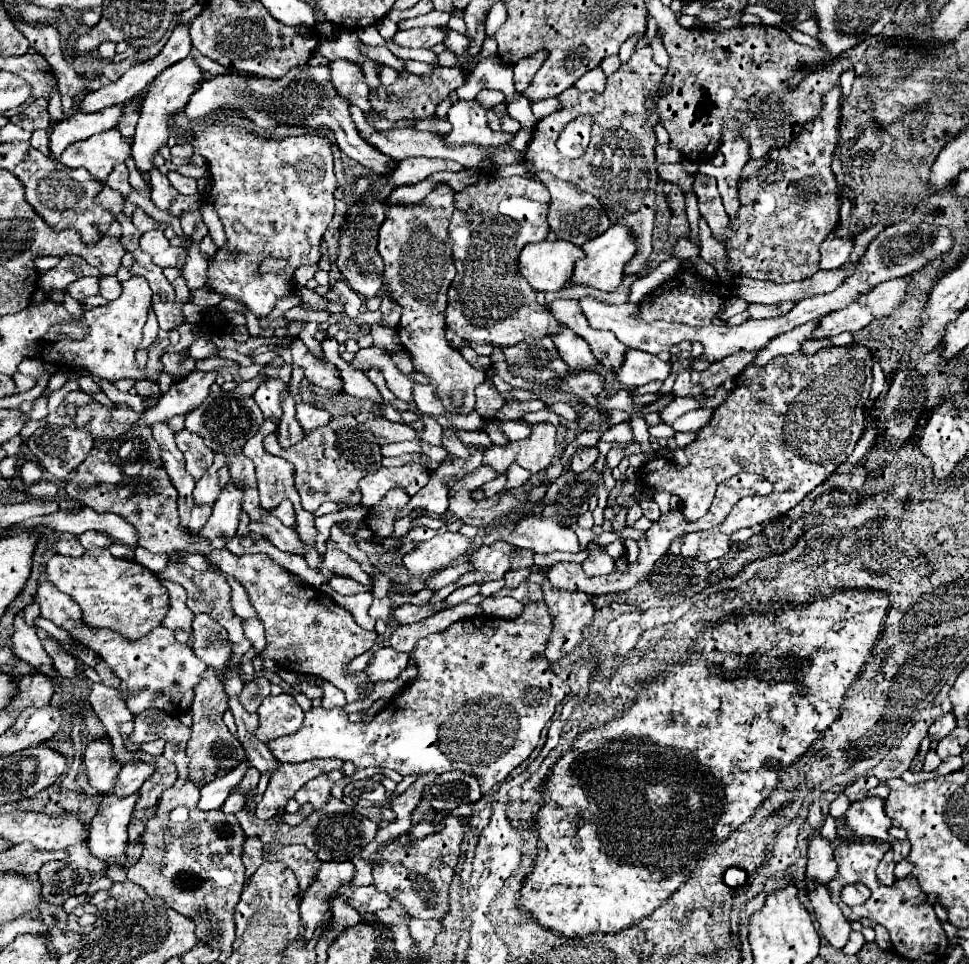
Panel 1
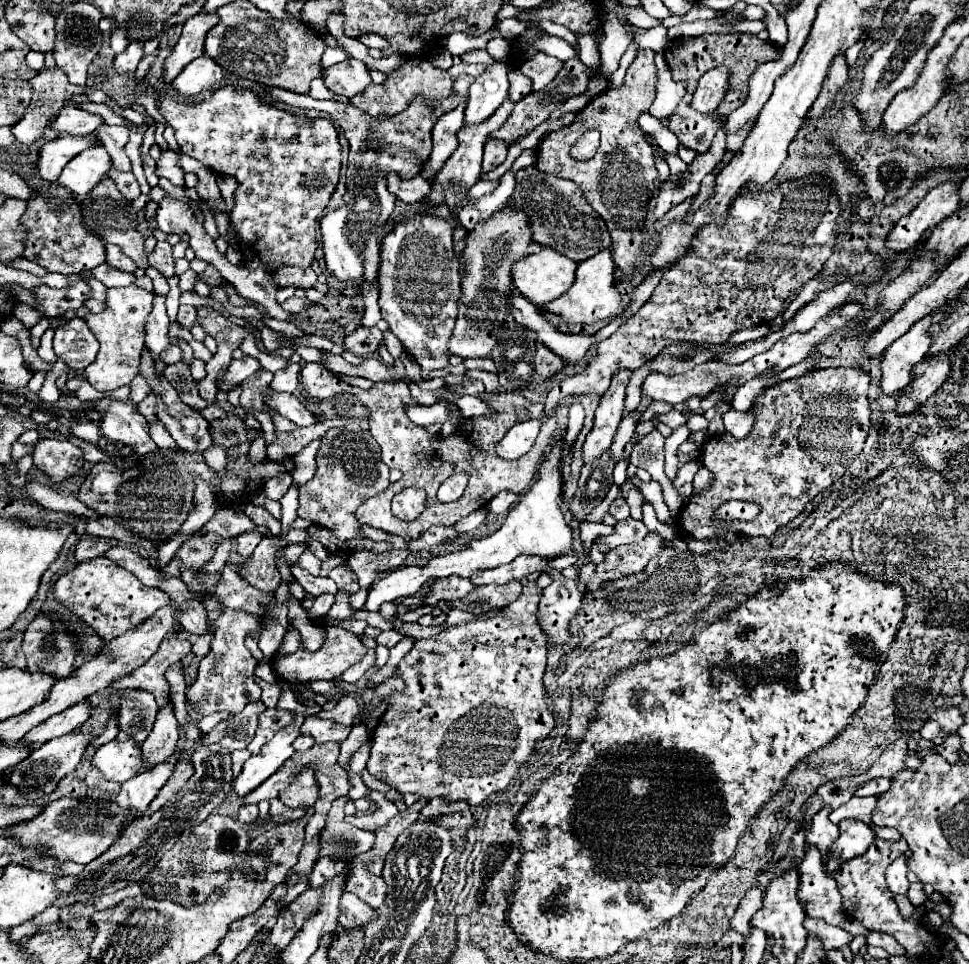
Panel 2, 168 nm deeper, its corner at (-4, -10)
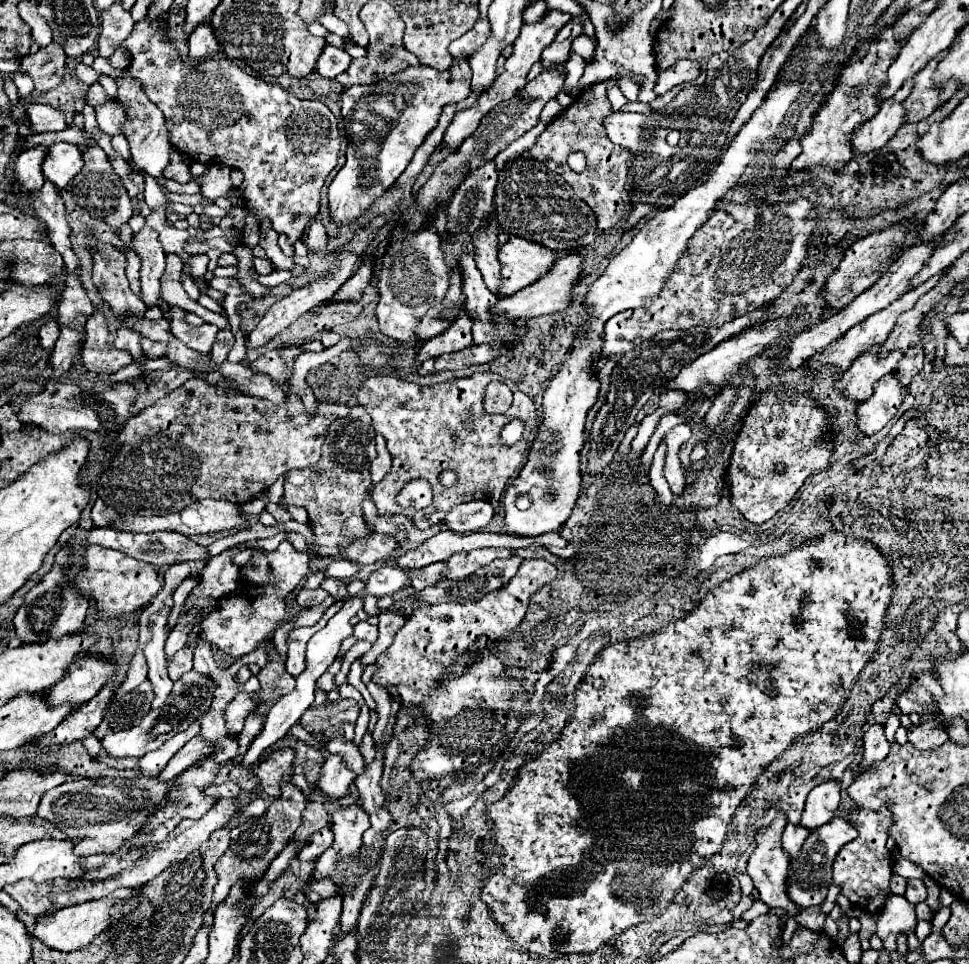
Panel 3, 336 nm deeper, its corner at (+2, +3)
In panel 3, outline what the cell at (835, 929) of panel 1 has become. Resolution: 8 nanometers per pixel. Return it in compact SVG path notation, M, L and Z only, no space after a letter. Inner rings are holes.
M787 823L785 831L783 831L783 849L785 849L791 857L795 857L795 855L799 853L799 849L801 849L801 845L803 845L803 841L805 841L805 837L807 837L809 833L811 833L811 831L805 829L805 827L801 827L801 825Z

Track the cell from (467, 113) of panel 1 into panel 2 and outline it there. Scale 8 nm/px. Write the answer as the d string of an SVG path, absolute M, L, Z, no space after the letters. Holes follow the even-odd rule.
M489 66L469 90L469 102L465 108L465 126L485 122L507 98L507 68L509 66Z

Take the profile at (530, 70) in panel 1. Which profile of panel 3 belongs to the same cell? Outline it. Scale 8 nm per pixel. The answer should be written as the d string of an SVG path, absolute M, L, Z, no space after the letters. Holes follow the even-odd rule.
M575 17L575 19L569 21L569 25L565 25L565 27L557 33L553 45L549 45L549 47L543 51L543 55L541 55L543 67L555 65L555 63L563 63L563 61L569 57L569 53L571 53L571 43L573 43L573 39L579 37L579 35L583 35L583 19L581 19L581 17Z

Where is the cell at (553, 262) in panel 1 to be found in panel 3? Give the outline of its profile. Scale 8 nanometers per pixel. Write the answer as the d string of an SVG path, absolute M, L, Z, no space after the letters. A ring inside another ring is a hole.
M509 237L507 243L499 247L499 261L501 261L501 285L497 289L499 295L507 297L525 285L537 281L537 277L545 275L557 253L537 245L533 241L525 241L521 237Z

